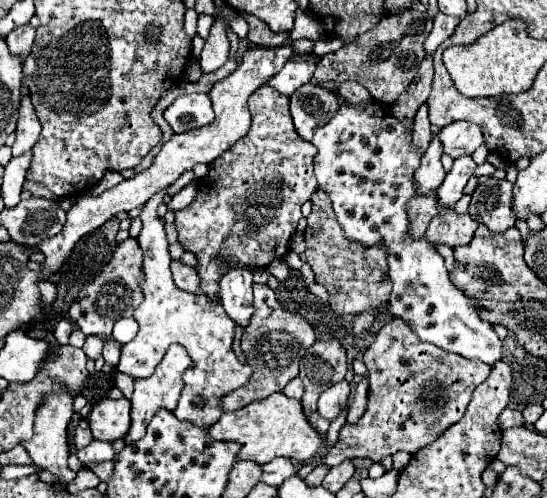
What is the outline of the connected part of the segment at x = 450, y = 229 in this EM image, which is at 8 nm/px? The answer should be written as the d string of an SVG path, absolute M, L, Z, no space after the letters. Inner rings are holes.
M441 207L431 219L425 237L437 245L447 243L449 247L467 245L477 229L477 221L469 213L455 213L453 207Z

